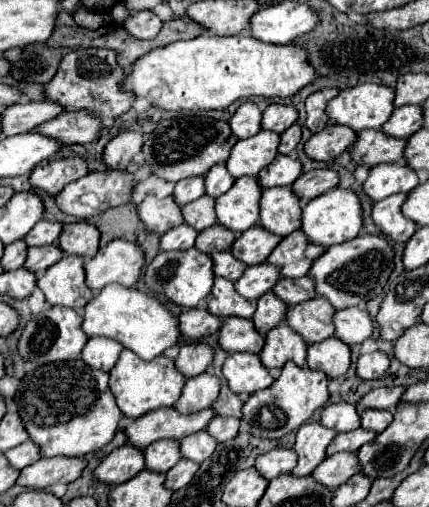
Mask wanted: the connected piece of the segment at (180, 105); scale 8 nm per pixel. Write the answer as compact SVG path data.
M202 34L188 42L168 44L144 54L134 62L124 88L134 92L138 98L148 98L154 106L164 110L224 110L240 98L288 98L294 96L300 88L316 80L316 70L308 64L308 52L294 44L264 44L254 36L212 36Z

